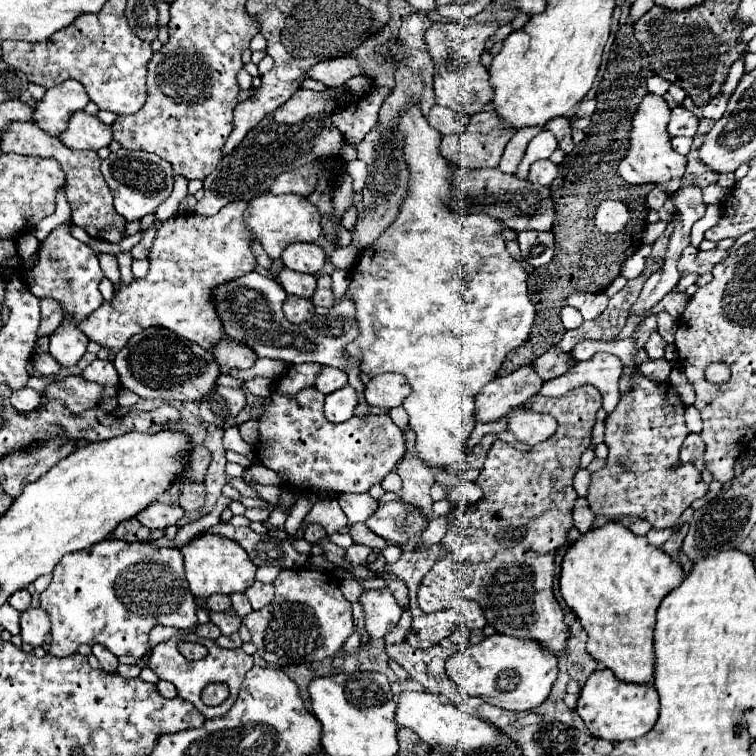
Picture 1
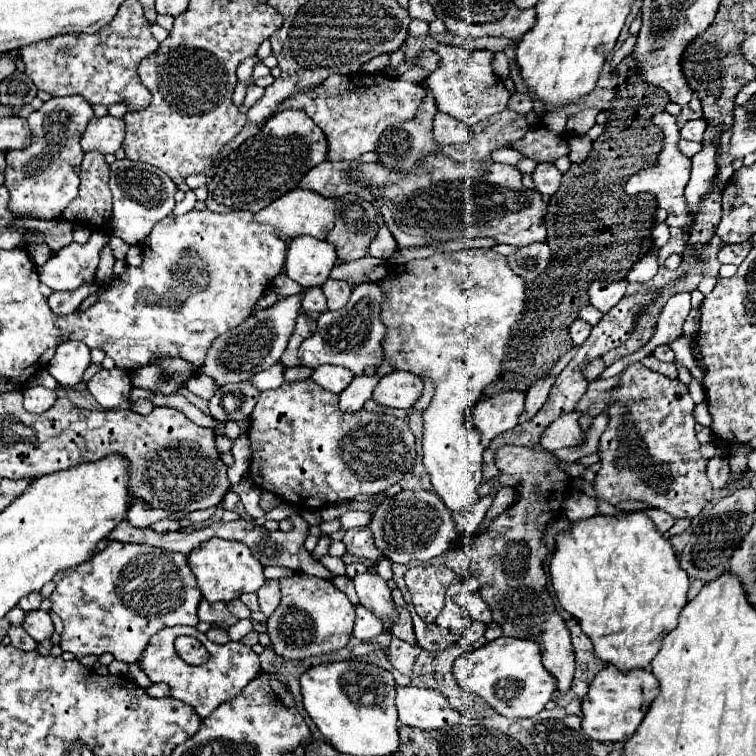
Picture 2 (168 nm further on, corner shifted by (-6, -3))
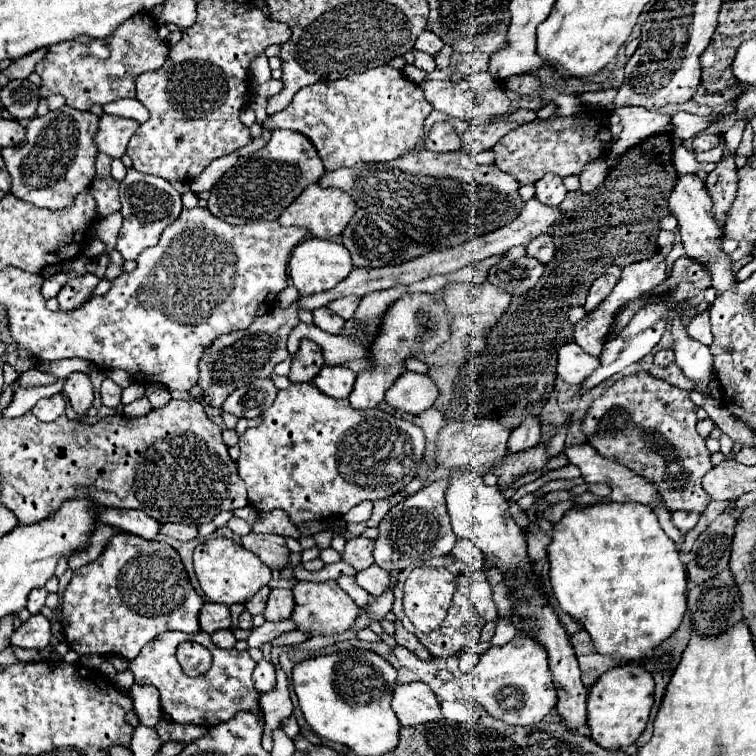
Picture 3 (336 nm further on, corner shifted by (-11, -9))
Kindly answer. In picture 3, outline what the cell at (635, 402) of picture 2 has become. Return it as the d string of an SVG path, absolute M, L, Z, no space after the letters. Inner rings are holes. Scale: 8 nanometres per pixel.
M637 372L617 380L603 396L599 396L587 416L583 420L583 432L587 434L587 442L605 458L617 460L629 470L635 470L639 476L655 484L661 492L661 502L669 512L697 512L703 514L709 506L709 494L703 490L701 480L713 468L711 452L705 446L705 438L701 438L695 430L697 416L695 404L689 400L685 390L679 390L665 380L651 376L649 372Z

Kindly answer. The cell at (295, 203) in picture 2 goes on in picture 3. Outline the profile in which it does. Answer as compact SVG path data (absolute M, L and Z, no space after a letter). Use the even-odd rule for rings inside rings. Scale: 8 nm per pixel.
M311 184L309 188L305 188L305 192L299 198L295 198L295 202L291 202L283 210L283 216L279 216L277 222L283 226L305 228L315 238L337 240L341 236L341 232L345 230L347 222L351 220L351 216L355 214L355 210L357 210L355 202L347 196L347 192L341 192L337 188L321 188L319 184Z

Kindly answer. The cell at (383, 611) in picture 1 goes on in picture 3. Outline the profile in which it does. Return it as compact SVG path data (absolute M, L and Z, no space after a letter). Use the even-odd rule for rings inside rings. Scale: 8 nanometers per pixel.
M373 564L373 566L369 566L369 568L361 570L361 572L357 572L355 580L357 580L357 584L361 588L365 588L375 598L381 596L383 592L387 592L387 588L389 588L389 572L383 570L383 568L379 568L377 564Z

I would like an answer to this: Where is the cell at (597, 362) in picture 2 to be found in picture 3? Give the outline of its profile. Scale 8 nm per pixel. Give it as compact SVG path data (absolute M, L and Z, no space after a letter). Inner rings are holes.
M565 342L557 354L557 376L567 384L583 384L599 368L599 358L583 352L575 342Z

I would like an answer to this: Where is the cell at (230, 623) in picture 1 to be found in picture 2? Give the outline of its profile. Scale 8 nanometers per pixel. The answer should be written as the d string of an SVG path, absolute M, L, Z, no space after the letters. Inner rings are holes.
M202 600L200 606L198 606L198 618L202 622L208 622L208 624L218 624L218 622L224 622L228 626L236 624L238 620L228 612L226 604L224 602L208 602L208 600Z

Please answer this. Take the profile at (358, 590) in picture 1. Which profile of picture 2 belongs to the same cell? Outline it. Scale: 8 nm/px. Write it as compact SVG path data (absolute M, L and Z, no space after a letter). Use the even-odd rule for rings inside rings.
M356 606L356 626L354 636L360 640L372 640L378 634L382 634L382 620L378 620L370 610L364 606Z

